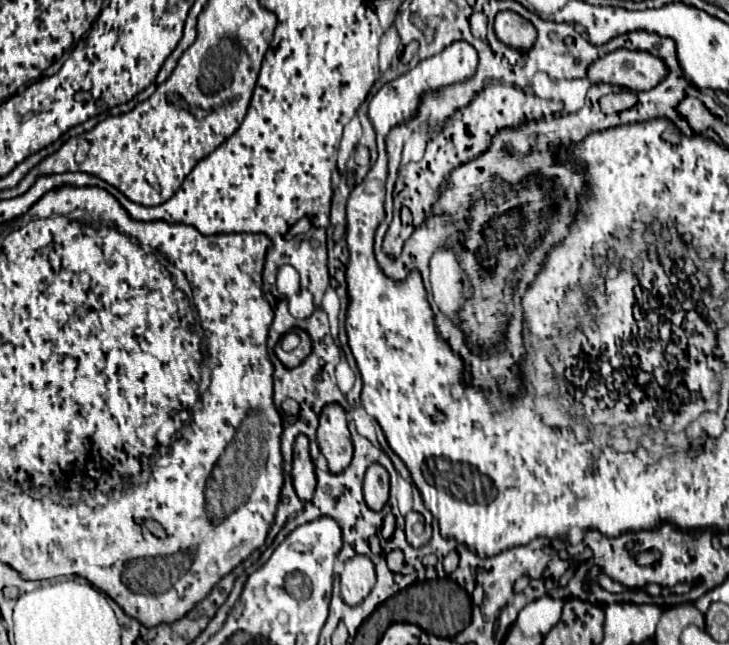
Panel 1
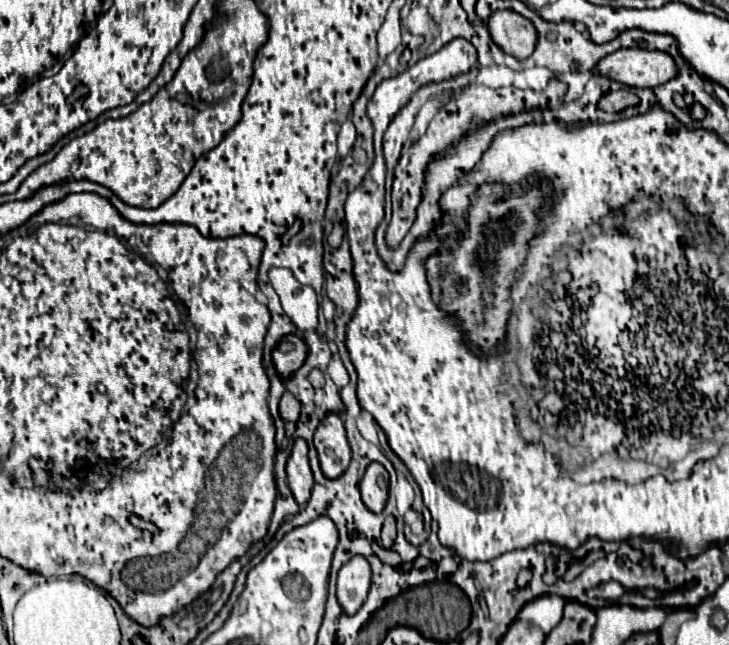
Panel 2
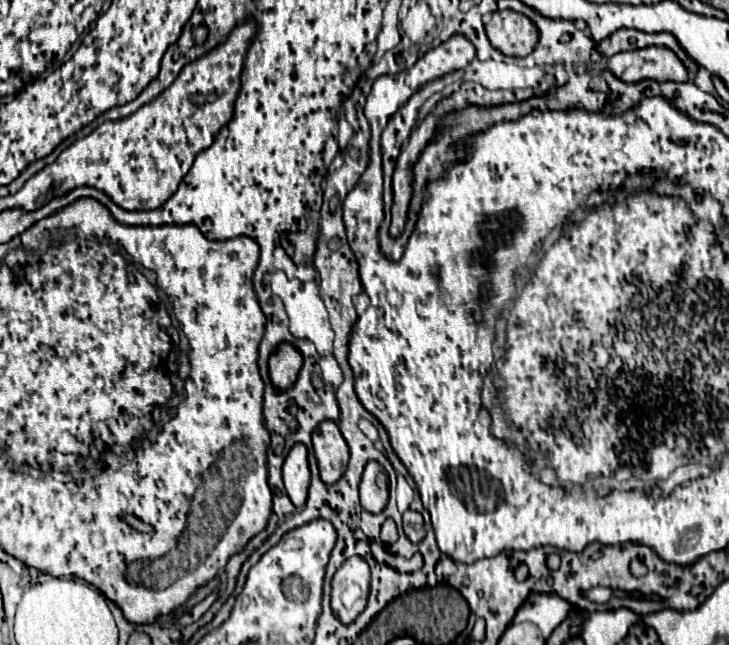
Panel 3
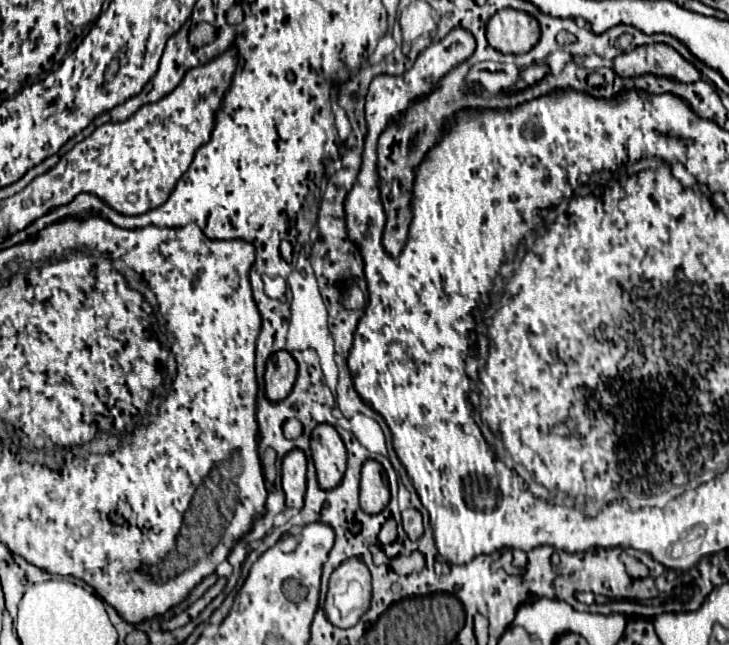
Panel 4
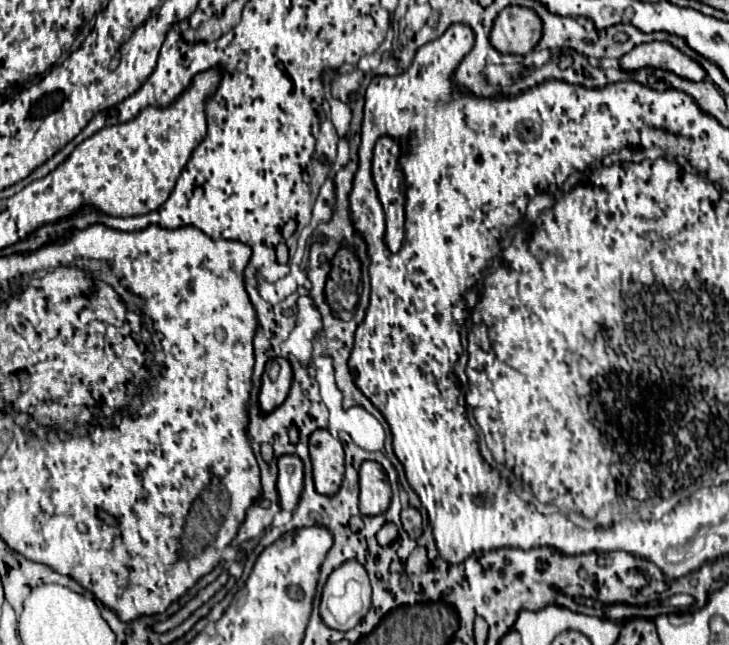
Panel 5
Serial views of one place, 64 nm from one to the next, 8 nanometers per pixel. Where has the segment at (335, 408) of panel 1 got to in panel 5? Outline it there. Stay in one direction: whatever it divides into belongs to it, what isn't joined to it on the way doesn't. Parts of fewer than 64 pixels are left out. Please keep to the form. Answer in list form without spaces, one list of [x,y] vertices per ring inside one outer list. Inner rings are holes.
[[[316,430],[310,434],[310,458],[316,490],[320,494],[336,494],[344,478],[342,442],[328,430]]]

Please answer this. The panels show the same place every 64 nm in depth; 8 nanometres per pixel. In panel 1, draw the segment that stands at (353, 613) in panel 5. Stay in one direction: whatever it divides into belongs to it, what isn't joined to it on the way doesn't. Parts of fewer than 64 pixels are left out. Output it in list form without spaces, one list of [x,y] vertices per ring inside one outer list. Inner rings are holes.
[[[354,556],[348,560],[340,572],[340,584],[344,602],[350,606],[360,604],[376,584],[376,570],[372,560],[368,560],[368,556]]]

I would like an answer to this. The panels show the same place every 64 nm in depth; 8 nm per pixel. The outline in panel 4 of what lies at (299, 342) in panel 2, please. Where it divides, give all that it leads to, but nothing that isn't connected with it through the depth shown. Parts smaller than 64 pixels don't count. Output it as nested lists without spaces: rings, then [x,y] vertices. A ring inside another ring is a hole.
[[[280,350],[272,354],[266,364],[266,396],[270,400],[282,400],[288,396],[296,382],[298,364],[288,350]]]

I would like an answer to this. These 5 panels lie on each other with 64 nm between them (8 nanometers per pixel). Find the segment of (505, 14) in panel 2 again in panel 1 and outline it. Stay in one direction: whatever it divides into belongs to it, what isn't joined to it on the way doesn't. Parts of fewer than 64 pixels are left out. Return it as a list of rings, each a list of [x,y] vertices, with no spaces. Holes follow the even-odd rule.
[[[500,12],[494,20],[494,30],[512,48],[530,48],[536,40],[536,28],[516,12]]]

